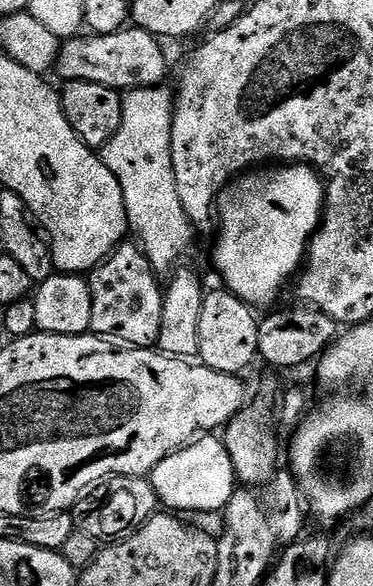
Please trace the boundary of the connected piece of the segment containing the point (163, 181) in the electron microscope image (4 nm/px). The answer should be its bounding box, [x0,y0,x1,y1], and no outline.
[98,85,194,273]

